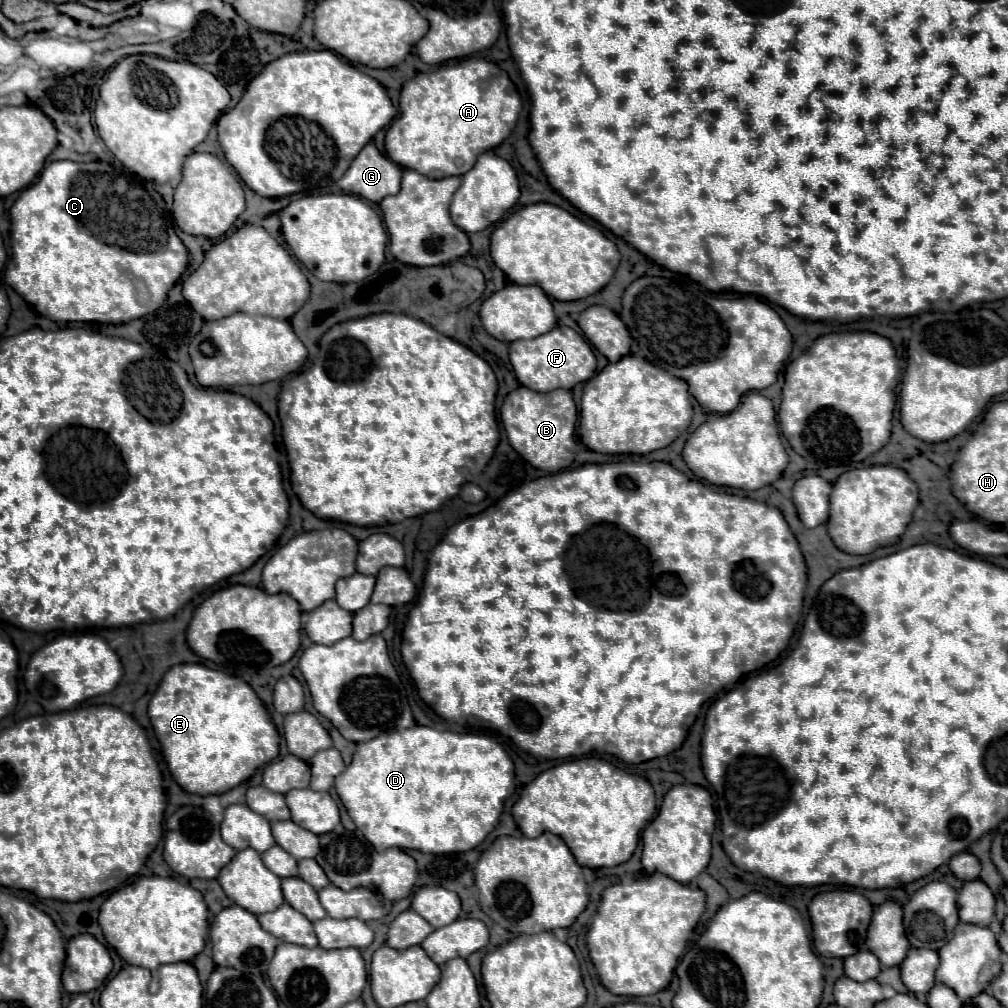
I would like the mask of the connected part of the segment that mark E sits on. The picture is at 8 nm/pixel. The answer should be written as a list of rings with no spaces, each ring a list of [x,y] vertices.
[[[177,664],[161,680],[157,692],[149,702],[149,718],[153,730],[163,746],[169,772],[175,782],[191,794],[223,794],[241,782],[249,780],[257,768],[269,764],[279,756],[279,732],[267,712],[265,704],[253,688],[239,676],[207,668],[203,664]]]

